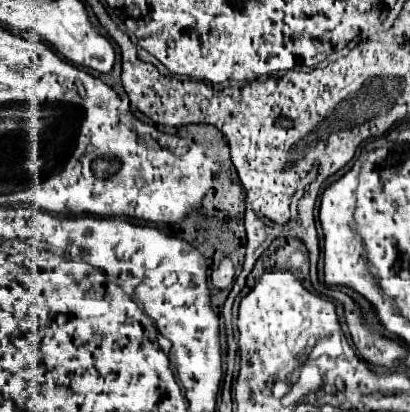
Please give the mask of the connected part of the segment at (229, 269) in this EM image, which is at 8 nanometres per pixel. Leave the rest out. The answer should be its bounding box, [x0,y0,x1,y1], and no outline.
[210,260,234,288]

